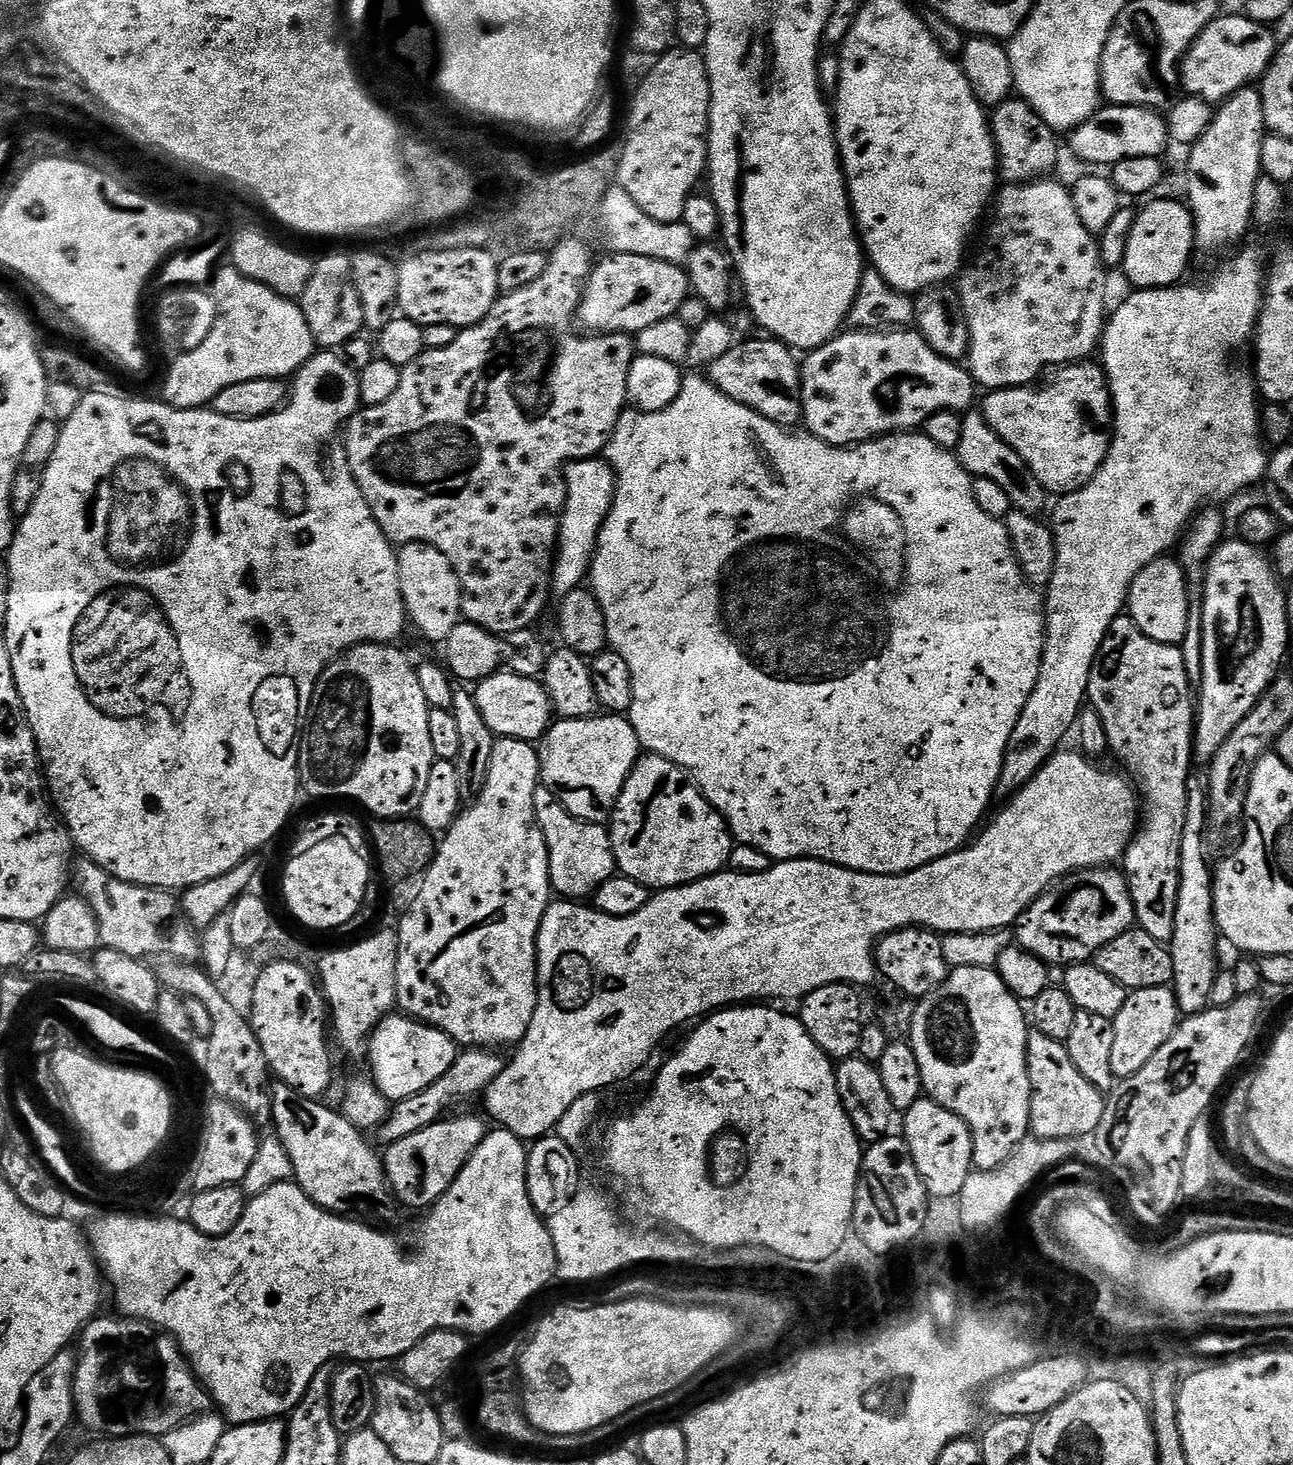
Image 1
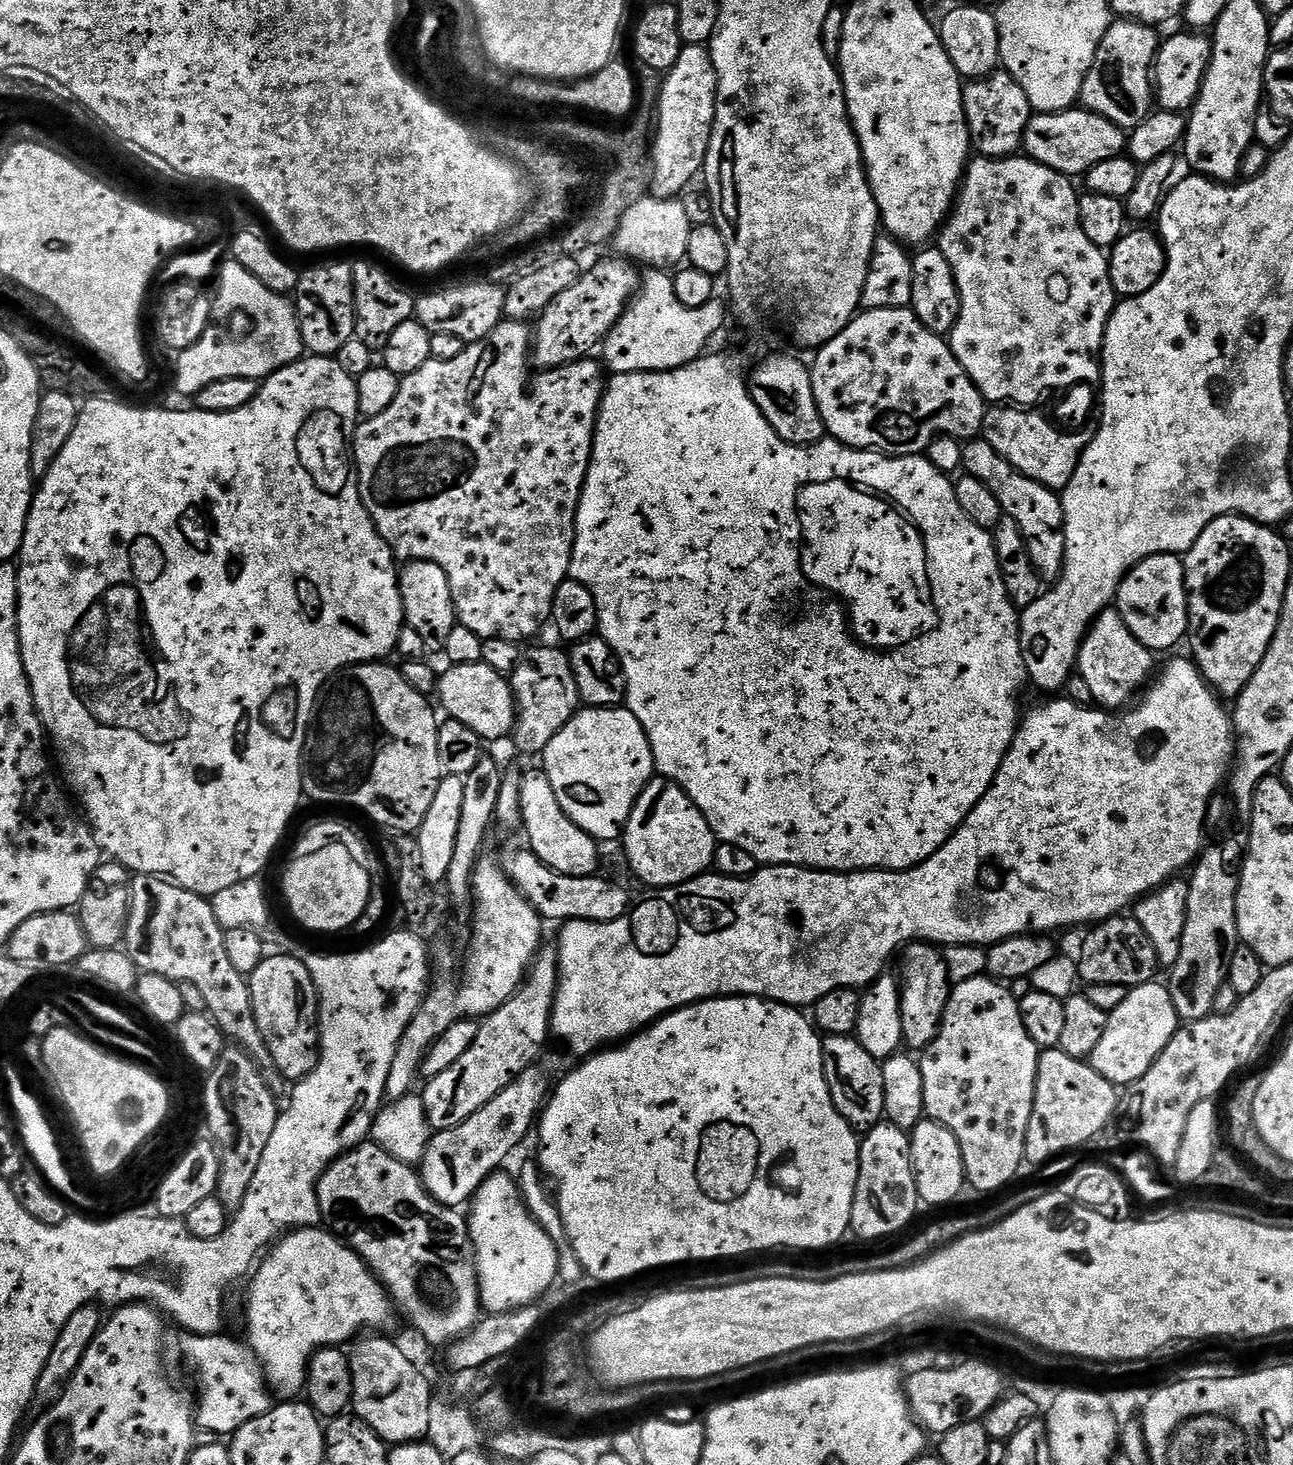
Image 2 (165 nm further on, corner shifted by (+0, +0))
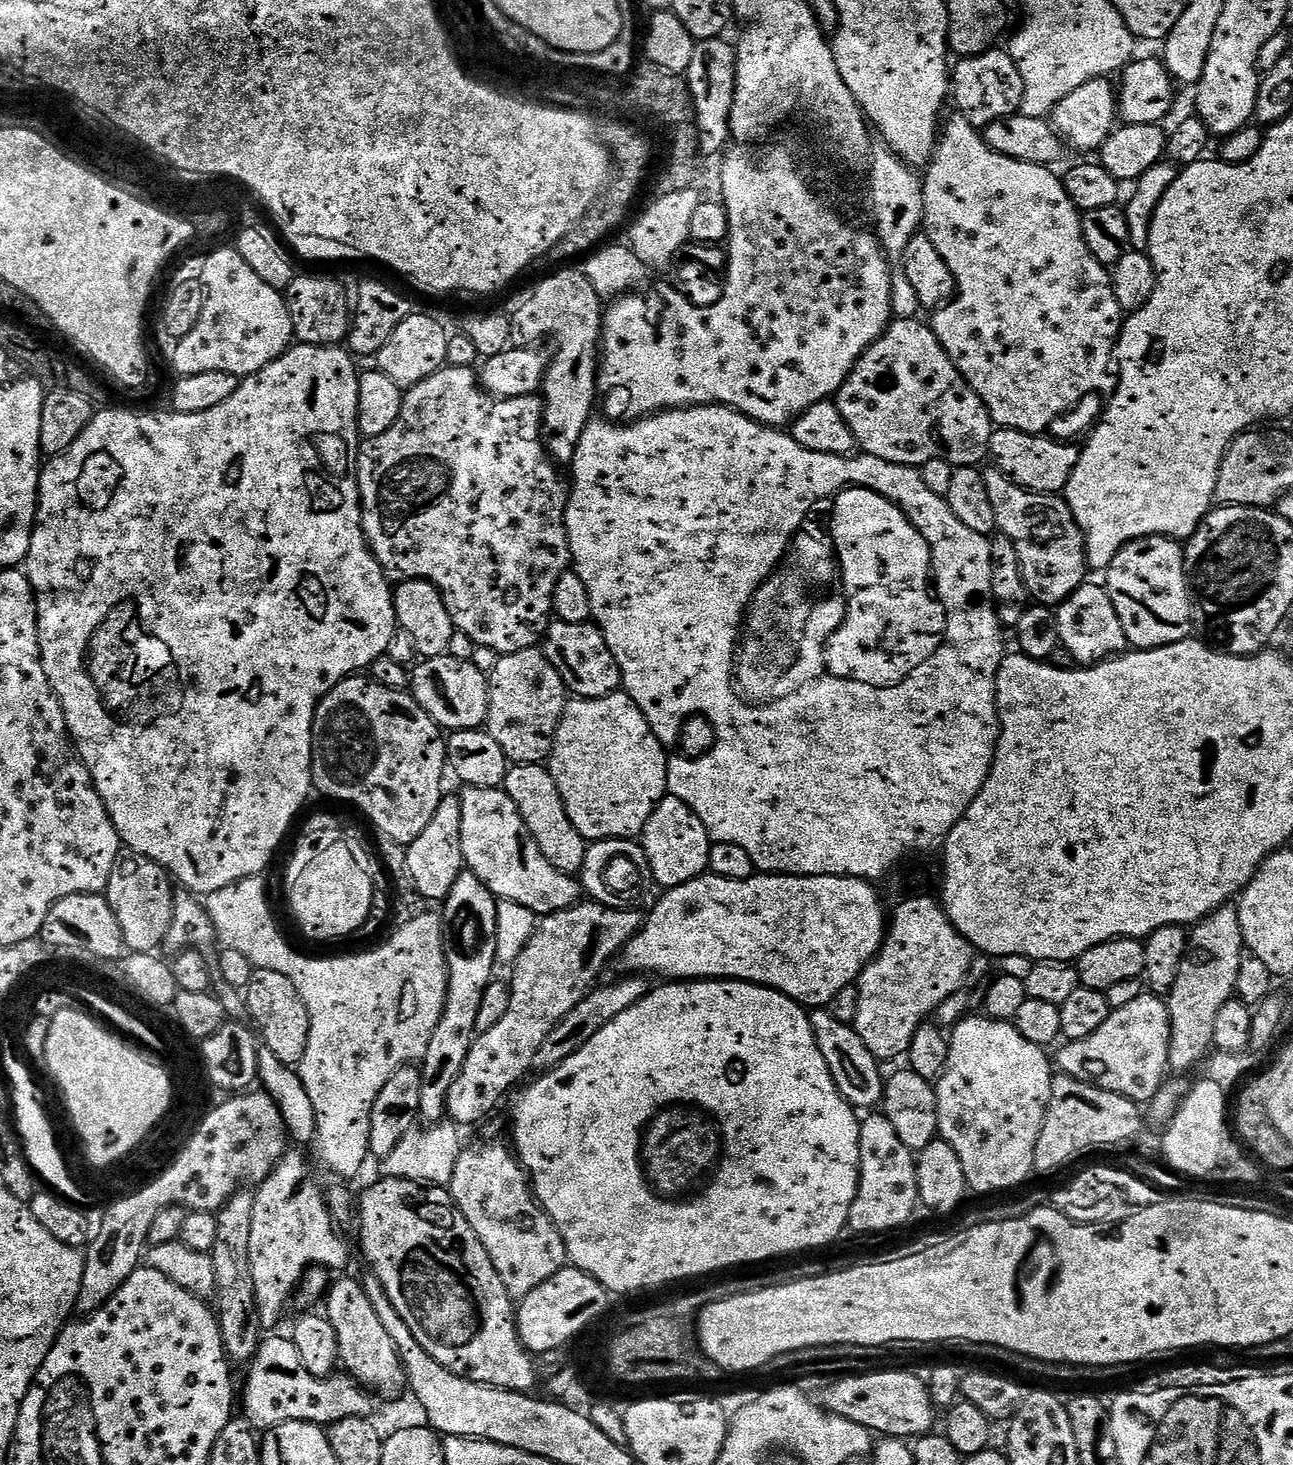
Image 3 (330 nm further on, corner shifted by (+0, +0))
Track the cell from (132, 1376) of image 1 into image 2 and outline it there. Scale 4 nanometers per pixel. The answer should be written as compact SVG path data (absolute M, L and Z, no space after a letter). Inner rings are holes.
M181 1331L179 1335L184 1356L192 1360L192 1368L196 1371L196 1423L203 1431L205 1428L208 1432L217 1432L220 1435L217 1437L228 1438L246 1426L246 1422L254 1422L254 1418L262 1418L262 1414L272 1411L274 1393L268 1387L260 1359L252 1353L247 1343L240 1341L239 1344L229 1334L199 1336Z

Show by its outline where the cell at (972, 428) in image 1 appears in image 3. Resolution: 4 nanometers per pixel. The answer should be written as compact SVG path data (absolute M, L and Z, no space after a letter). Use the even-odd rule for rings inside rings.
M992 466L984 472L994 505L996 527L1014 542L1029 597L1040 606L1058 606L1086 583L1090 572L1084 535L1067 500L1056 494L1019 488L1006 473Z

